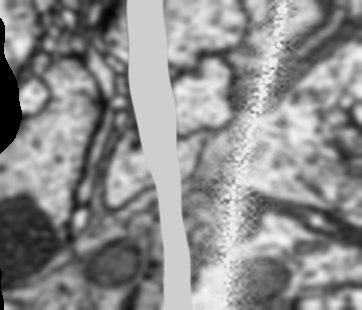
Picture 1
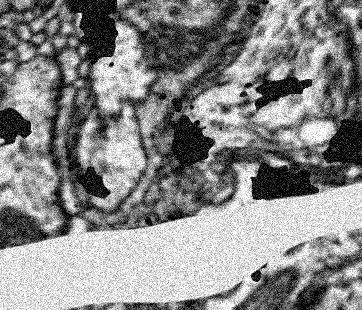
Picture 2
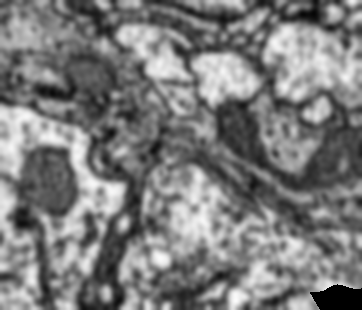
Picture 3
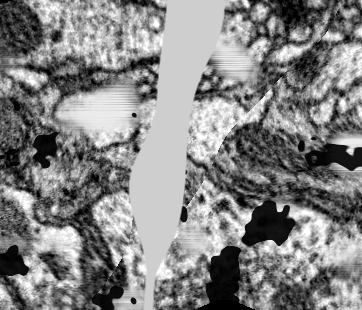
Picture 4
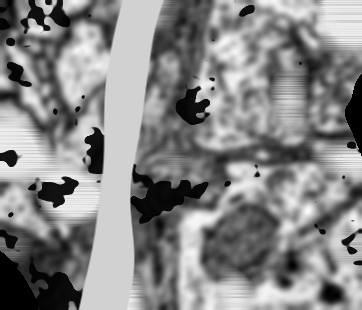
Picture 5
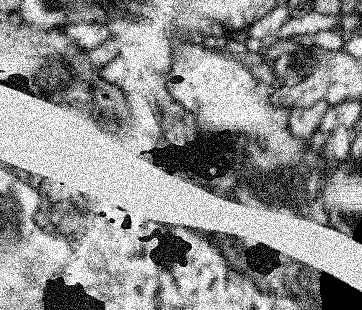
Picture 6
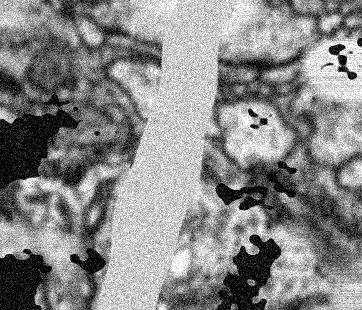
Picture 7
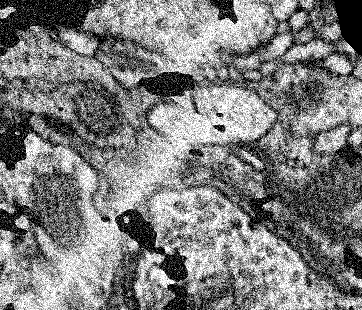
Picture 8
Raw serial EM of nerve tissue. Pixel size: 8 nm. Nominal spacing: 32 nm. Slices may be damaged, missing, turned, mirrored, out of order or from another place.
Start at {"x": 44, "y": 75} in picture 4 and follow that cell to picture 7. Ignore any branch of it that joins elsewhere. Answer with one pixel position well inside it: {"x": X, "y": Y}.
{"x": 87, "y": 29}

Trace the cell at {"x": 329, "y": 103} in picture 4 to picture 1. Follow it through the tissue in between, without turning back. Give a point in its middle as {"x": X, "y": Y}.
{"x": 256, "y": 3}

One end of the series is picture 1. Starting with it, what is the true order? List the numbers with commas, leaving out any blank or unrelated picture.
1, 5, 3, 2, 7, 8, 6, 4

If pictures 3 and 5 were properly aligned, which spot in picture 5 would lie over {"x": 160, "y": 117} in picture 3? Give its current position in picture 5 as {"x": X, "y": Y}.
{"x": 148, "y": 153}

